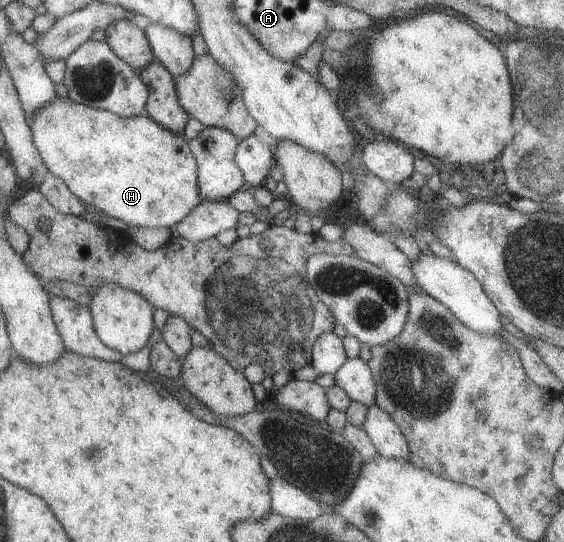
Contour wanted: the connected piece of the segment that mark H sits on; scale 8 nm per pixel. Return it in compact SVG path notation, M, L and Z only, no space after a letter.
M59 97L55 103L32 116L30 125L49 171L60 177L88 207L131 227L171 229L188 218L204 201L199 187L199 163L190 141L163 127L151 116L124 118L109 110L78 104L70 97Z

